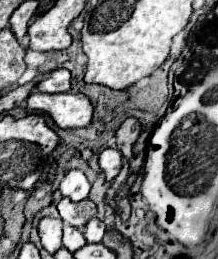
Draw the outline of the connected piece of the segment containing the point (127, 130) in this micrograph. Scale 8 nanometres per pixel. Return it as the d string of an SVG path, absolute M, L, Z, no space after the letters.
M126 117L124 123L120 125L120 129L116 131L118 149L122 151L122 155L126 159L134 157L134 145L136 145L140 133L142 133L142 123L136 117Z

